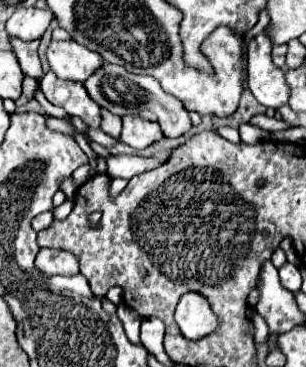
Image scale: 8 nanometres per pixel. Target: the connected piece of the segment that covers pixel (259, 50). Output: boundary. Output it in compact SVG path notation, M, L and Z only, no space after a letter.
M265 33L255 35L247 45L247 83L253 97L271 109L279 109L289 101L289 85L285 71L271 61L273 43Z

